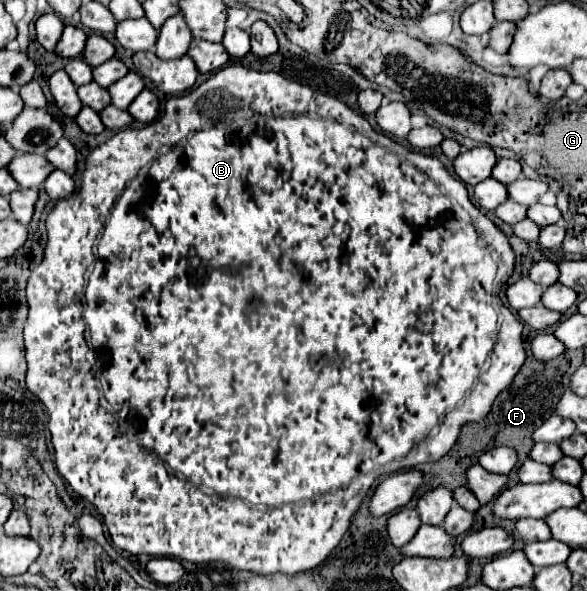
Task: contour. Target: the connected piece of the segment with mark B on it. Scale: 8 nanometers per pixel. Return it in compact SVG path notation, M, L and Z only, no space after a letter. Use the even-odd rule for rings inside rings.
M225 66L195 90L170 97L163 114L141 130L125 128L97 146L85 158L79 192L59 200L53 208L55 216L45 220L45 258L31 272L27 282L29 318L23 330L29 366L27 388L47 406L59 474L69 482L75 494L99 510L117 548L135 556L171 556L194 564L224 562L255 574L299 574L327 560L347 532L351 516L377 476L423 462L435 462L445 456L453 448L459 428L465 422L477 422L487 416L495 396L511 384L523 366L523 326L509 310L500 310L505 306L499 298L494 298L494 284L505 283L503 278L512 274L504 272L505 268L513 272L515 254L507 236L469 200L465 184L451 176L437 158L423 156L381 136L361 114L349 110L341 100L323 96L277 72ZM311 116L323 116L329 118L329 122ZM423 172L435 184L431 184ZM357 224L361 230L353 232ZM101 230L103 234L97 246L99 258L87 282L87 306L83 308L84 275L89 264L93 264L93 244ZM491 257L497 257L500 262L496 279L495 260ZM101 390L119 430L107 430L107 406L101 404ZM439 418L443 418L439 432L427 436L439 424Z

